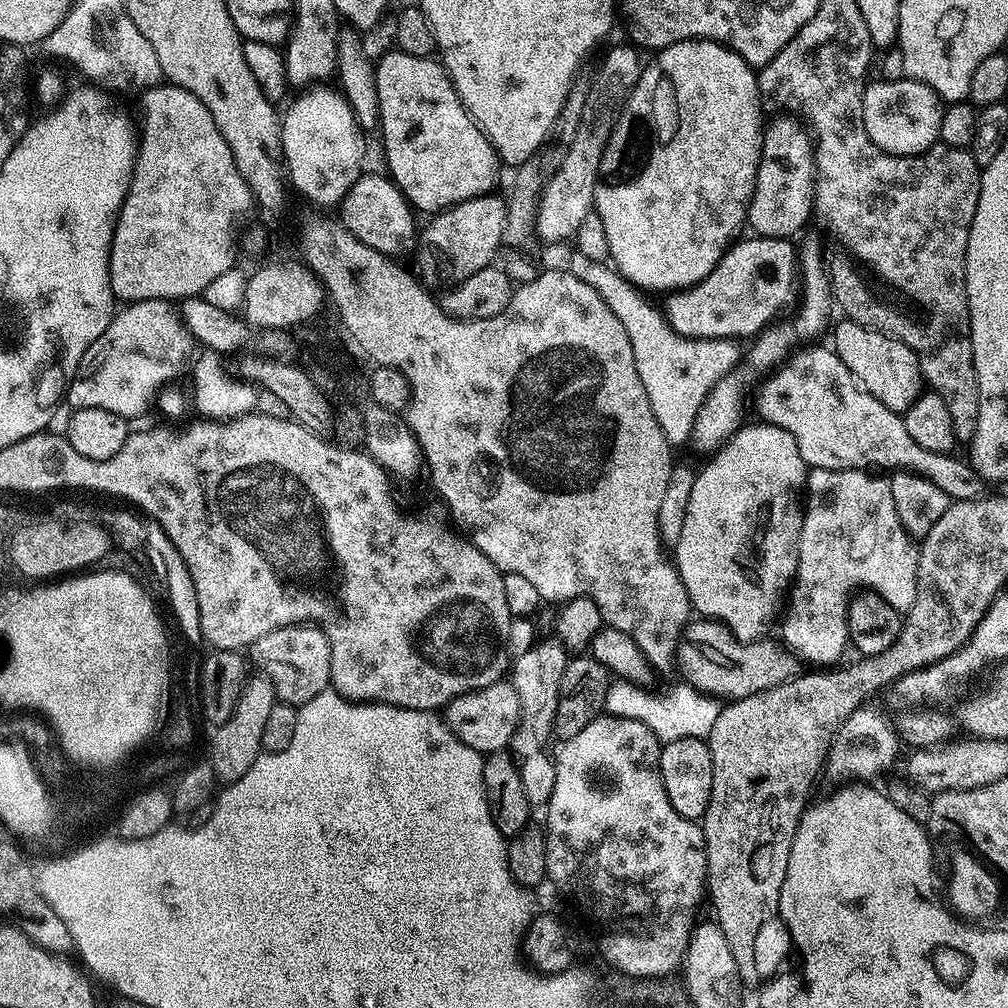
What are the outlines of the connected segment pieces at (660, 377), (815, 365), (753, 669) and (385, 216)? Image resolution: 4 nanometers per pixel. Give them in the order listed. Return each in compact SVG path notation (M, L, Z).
M579 254L566 264L567 271L572 272L594 294L598 294L614 310L614 318L622 322L626 334L630 338L630 346L634 346L634 362L638 366L638 378L642 378L642 386L646 386L646 394L650 398L650 406L654 410L654 418L658 418L658 426L662 426L662 434L666 434L669 444L687 445L692 438L694 418L702 402L710 394L710 390L723 376L729 375L736 363L741 363L742 348L735 339L730 340L698 340L693 336L683 336L672 328L667 315L651 304L649 297L642 294L625 276L613 270L607 263L599 264Z
M804 346L795 354L788 357L779 368L775 369L767 377L768 380L760 388L760 397L756 400L756 408L760 411L759 419L765 424L773 424L782 430L786 430L790 434L794 434L794 442L798 442L798 454L802 454L804 463L808 465L809 469L825 468L826 470L850 470L851 468L857 470L884 470L880 468L888 468L887 470L899 470L901 472L913 472L915 476L926 478L930 482L934 482L934 486L938 486L938 490L942 490L948 495L949 501L974 499L981 495L982 481L976 471L972 469L971 463L967 459L955 460L955 455L946 452L935 452L934 450L926 450L922 446L918 446L918 442L914 442L914 438L910 438L910 434L906 431L904 425L904 417L899 412L890 410L886 406L882 406L882 402L878 402L878 398L874 398L867 392L866 389L861 388L856 380L850 374L850 370L842 362L842 358L838 358L838 354L831 347L828 348L812 348L816 346Z
M696 618L680 633L675 667L693 684L697 693L714 696L724 702L741 700L750 694L770 690L797 675L797 657L783 643L761 638L740 640L718 620Z
M371 170L365 171L356 179L354 186L350 186L338 205L338 211L340 223L346 230L350 230L350 234L366 242L366 246L385 252L390 257L400 258L411 244L413 247L417 239L418 224L416 228L414 209L387 175L379 176Z

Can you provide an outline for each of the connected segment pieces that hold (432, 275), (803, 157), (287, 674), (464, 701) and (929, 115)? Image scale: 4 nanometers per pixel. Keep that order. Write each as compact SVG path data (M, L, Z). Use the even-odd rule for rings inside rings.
M496 194L470 198L461 204L455 204L453 208L445 208L443 212L433 215L428 225L423 225L418 236L418 248L420 244L420 272L423 283L429 289L436 290L439 284L443 286L455 286L461 284L470 274L489 267L497 259L502 242L504 220L507 218L507 206L503 199Z
M780 116L769 128L767 125L763 129L760 165L746 221L756 236L795 237L795 232L807 222L808 215L813 215L817 177L814 144L807 131L800 132L801 121L797 120Z
M276 628L270 634L262 634L262 638L255 640L250 645L251 652L253 662L260 667L257 669L267 676L277 697L283 703L293 706L305 704L329 687L332 678L332 651L321 628Z
M497 682L456 696L442 712L442 719L448 729L463 744L481 754L505 751L511 745L512 736L520 725L521 717L519 696L511 682Z
M907 78L898 81L875 80L867 83L863 94L863 126L867 136L882 151L892 156L916 156L928 152L938 141L944 104L928 84Z

